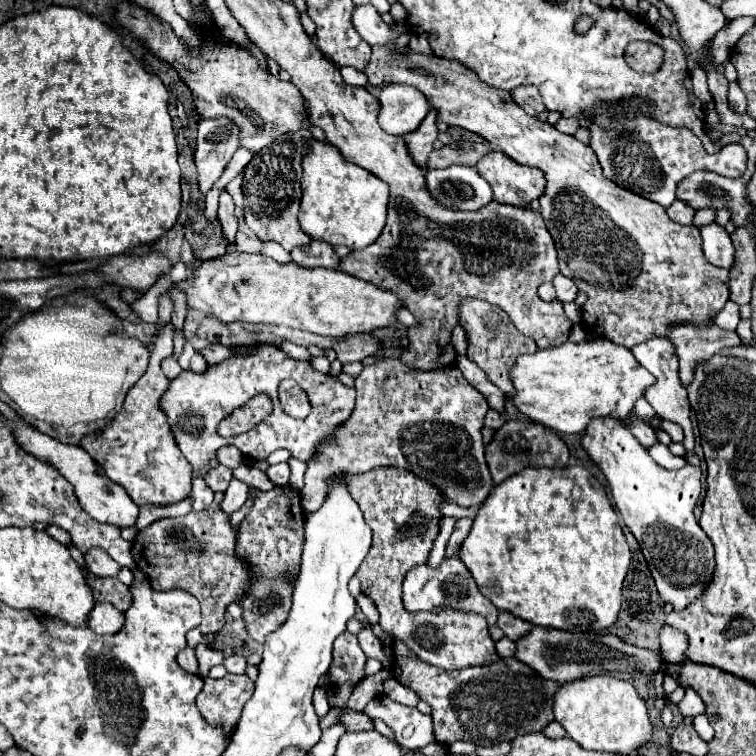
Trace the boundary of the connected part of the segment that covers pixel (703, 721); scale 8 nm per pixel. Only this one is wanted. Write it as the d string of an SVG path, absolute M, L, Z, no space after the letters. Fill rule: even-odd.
M705 714L695 716L695 718L693 718L693 726L695 726L697 734L699 734L705 742L709 742L709 740L713 738L713 728L711 728L711 724L709 724L709 720L707 720Z

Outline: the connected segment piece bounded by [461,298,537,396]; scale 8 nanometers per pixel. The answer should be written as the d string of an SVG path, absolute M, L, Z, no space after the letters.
M465 298L461 302L461 326L469 338L467 358L473 360L499 390L503 390L507 396L513 396L513 380L509 380L509 368L513 368L517 356L537 350L533 338L523 336L499 306L477 298Z

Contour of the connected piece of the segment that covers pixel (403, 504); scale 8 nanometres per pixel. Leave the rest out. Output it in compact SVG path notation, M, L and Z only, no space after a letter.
M375 468L363 476L345 474L345 478L349 492L357 500L363 516L367 516L369 528L373 530L371 550L355 576L361 582L361 592L375 602L381 614L379 626L395 634L397 640L405 642L421 660L445 670L461 670L497 662L499 654L481 614L461 612L449 606L415 614L407 614L403 610L401 584L405 580L405 572L427 560L439 534L439 506L445 502L441 492L401 468Z

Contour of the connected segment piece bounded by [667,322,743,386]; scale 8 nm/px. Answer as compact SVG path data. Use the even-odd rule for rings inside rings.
M703 324L693 326L675 326L669 330L667 338L675 344L679 364L681 364L681 382L687 386L693 380L693 368L699 362L709 360L715 352L721 352L723 348L733 348L741 346L741 338L737 332L721 330L716 324Z

